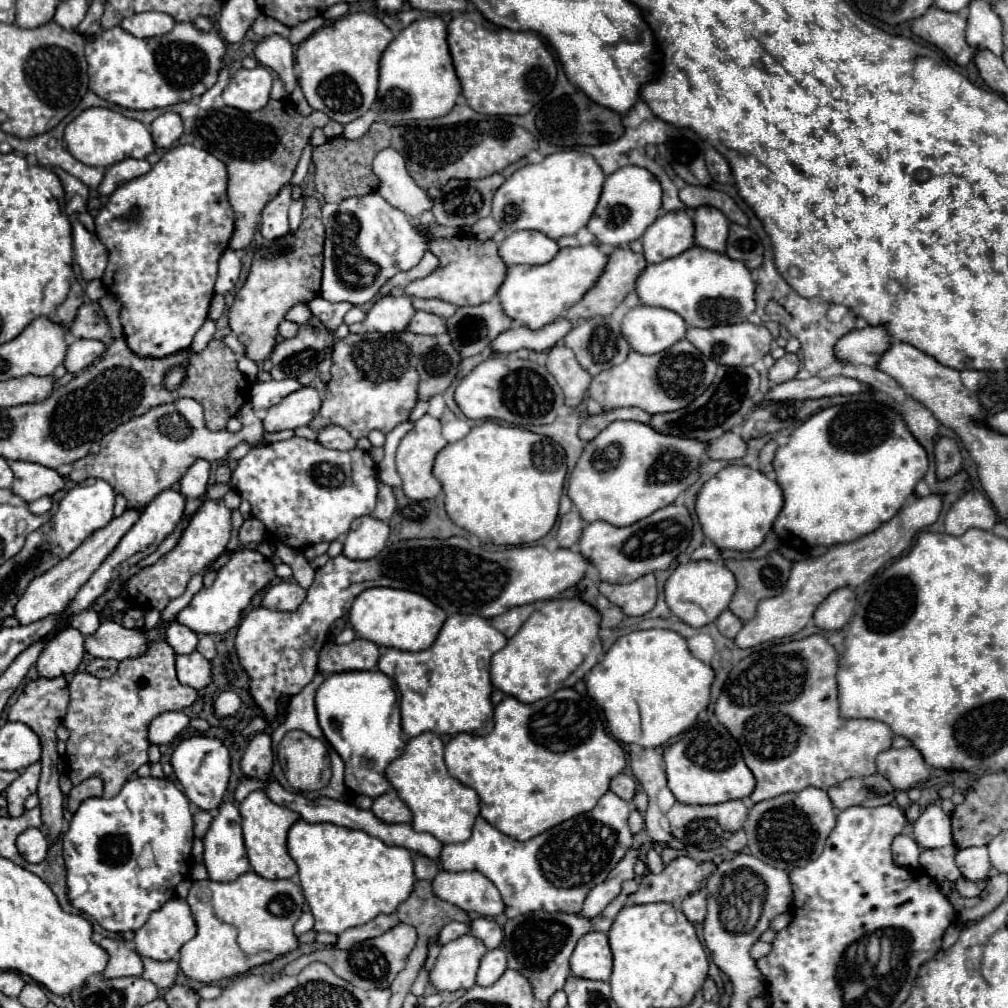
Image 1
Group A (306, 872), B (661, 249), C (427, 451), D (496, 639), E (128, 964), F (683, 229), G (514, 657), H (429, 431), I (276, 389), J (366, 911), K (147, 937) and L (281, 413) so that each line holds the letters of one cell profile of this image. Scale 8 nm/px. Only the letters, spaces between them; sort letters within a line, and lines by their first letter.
A J
B F
C H
D
E
G
I
K
L

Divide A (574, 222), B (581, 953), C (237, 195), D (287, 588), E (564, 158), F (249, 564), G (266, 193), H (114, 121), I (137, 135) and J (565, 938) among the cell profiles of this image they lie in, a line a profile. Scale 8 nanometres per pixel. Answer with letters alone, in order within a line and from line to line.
A E
B
C G
D
F
H I
J

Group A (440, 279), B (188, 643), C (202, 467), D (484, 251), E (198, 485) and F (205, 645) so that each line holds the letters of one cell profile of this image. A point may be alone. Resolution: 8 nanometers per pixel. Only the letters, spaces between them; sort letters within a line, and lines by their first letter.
A D
B
C E
F

